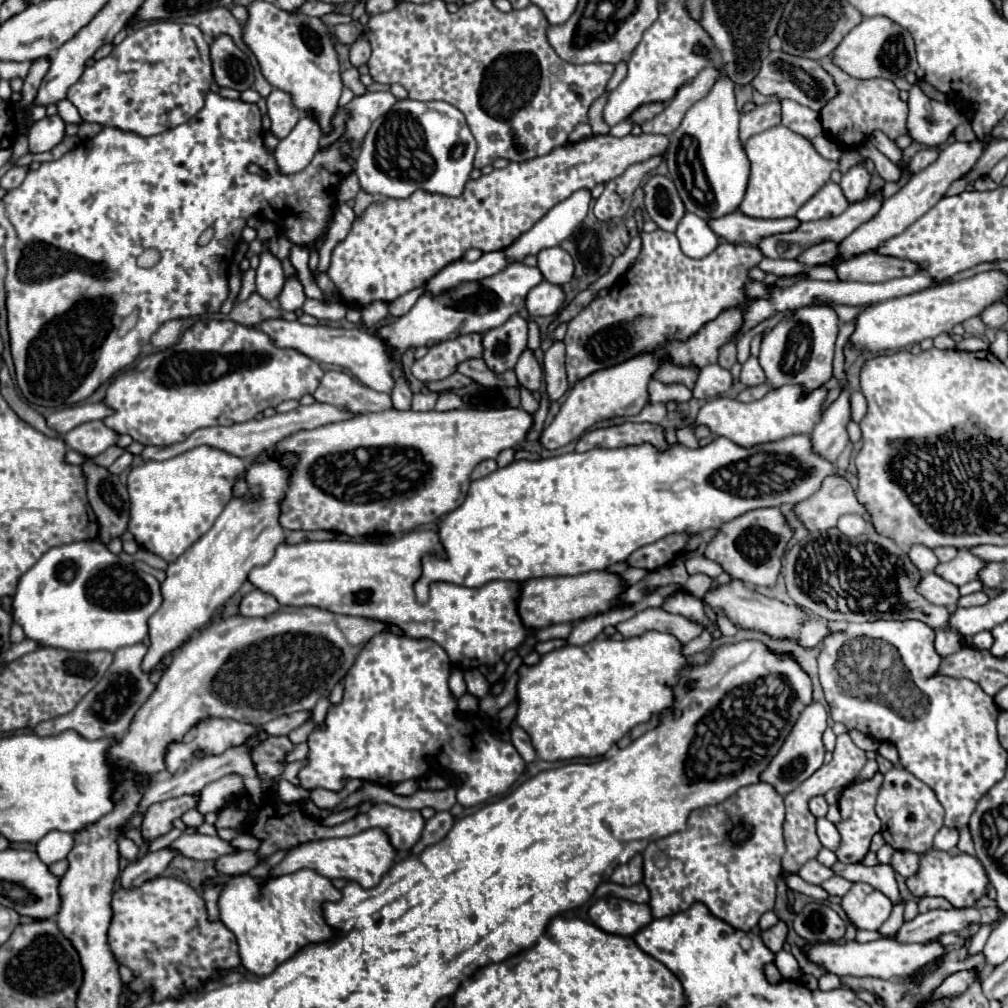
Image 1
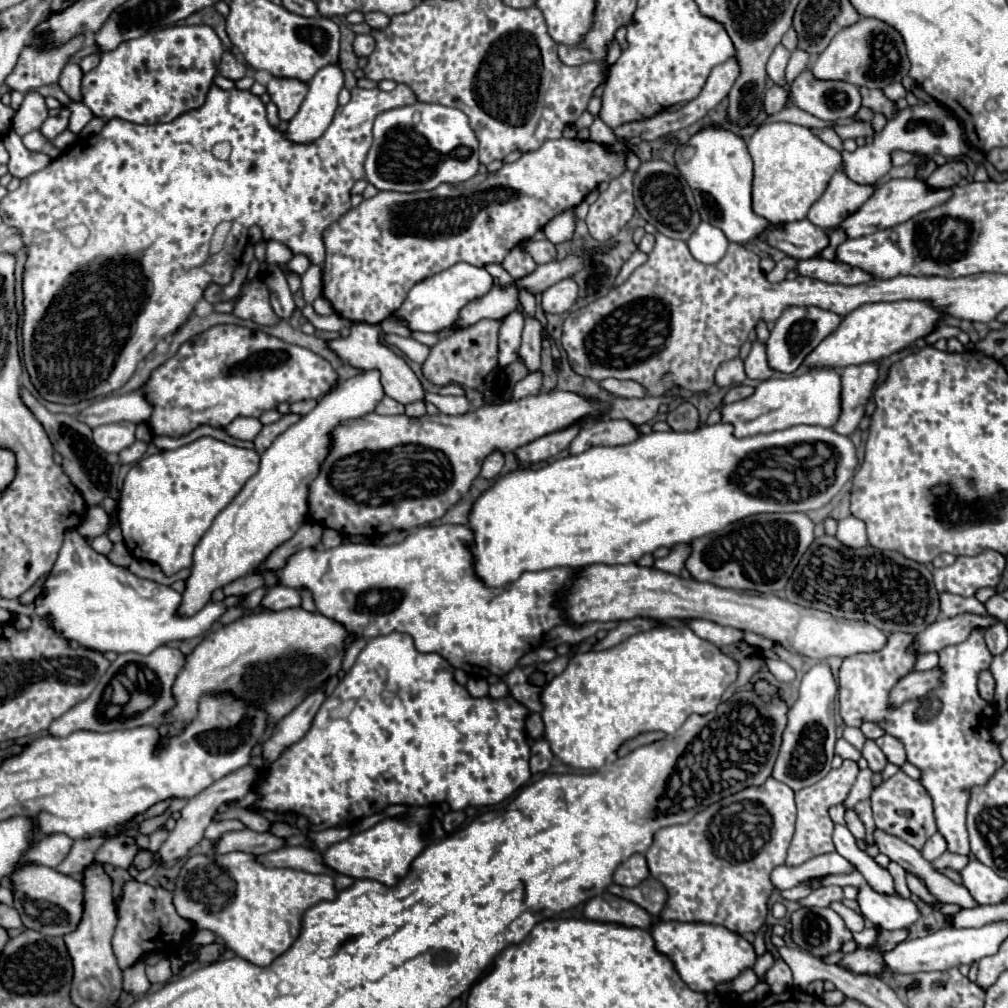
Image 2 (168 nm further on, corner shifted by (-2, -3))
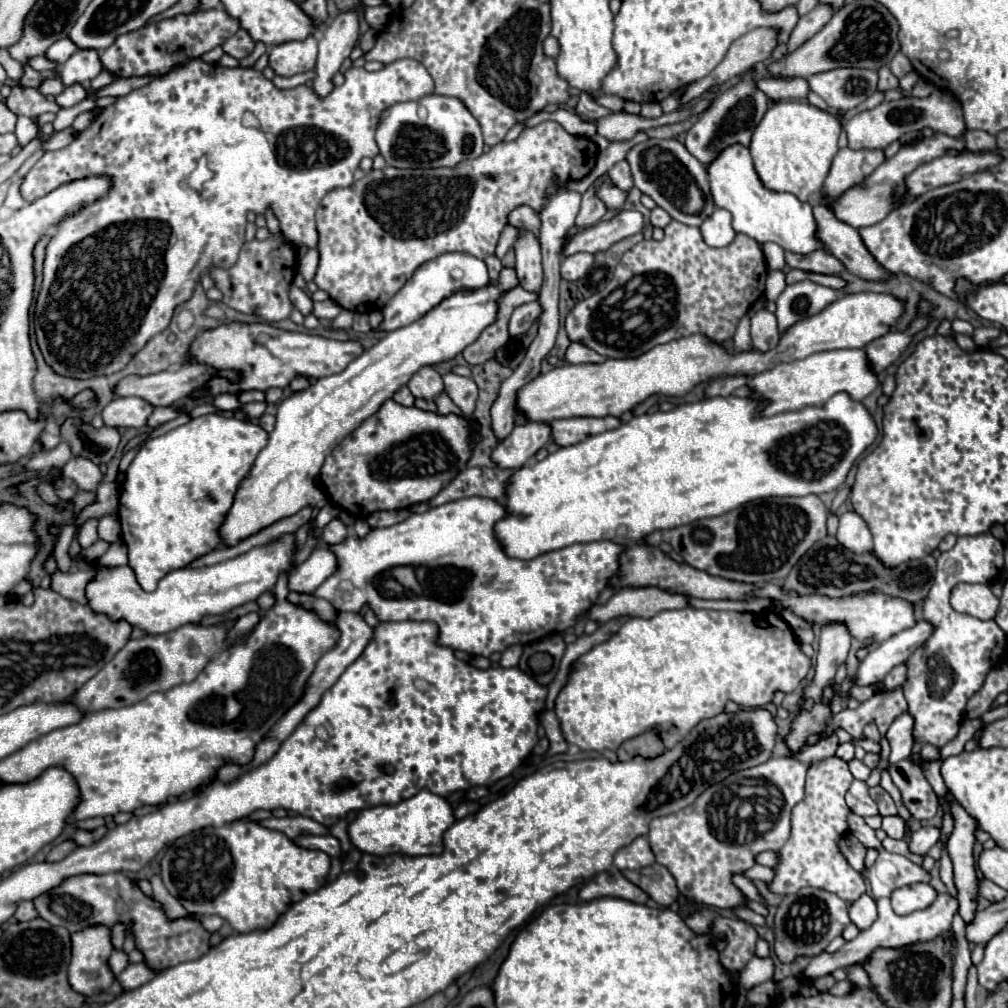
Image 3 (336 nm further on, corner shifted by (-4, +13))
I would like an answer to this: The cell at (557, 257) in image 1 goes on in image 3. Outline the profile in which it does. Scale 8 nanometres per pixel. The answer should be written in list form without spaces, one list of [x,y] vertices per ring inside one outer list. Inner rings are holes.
[[[520,206],[520,208],[514,208],[510,214],[508,214],[508,222],[516,228],[526,228],[530,232],[534,232],[538,236],[538,228],[540,228],[540,218],[536,216],[536,212],[530,208],[530,206]]]

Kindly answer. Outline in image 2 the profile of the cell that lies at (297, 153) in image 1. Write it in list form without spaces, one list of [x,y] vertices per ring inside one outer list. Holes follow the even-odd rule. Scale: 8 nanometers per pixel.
[[[324,66],[316,72],[316,76],[310,80],[308,84],[308,94],[298,110],[298,114],[290,120],[286,136],[290,142],[294,144],[310,144],[314,140],[318,140],[318,136],[322,136],[322,132],[326,132],[326,128],[330,126],[330,120],[338,108],[338,92],[344,86],[344,76],[340,66]]]

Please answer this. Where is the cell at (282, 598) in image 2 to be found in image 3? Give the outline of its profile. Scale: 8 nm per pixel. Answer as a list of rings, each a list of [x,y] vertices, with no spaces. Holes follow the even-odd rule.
[[[324,546],[316,548],[306,562],[302,562],[294,574],[288,578],[288,588],[292,592],[302,592],[302,594],[312,594],[328,576],[332,576],[338,568],[338,560],[334,552]]]

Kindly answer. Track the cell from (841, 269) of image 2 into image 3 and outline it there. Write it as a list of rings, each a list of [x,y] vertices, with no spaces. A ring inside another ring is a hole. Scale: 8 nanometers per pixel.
[[[816,250],[806,256],[786,252],[786,264],[790,268],[804,270],[804,272],[816,272],[816,274],[840,274],[844,270],[844,264],[840,264],[840,260],[836,260],[826,250]]]

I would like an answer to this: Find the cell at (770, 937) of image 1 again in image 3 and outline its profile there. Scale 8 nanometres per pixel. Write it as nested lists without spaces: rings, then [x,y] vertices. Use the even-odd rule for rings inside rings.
[[[754,956],[754,958],[746,964],[746,968],[740,972],[740,984],[742,984],[746,990],[750,990],[752,986],[770,980],[772,974],[774,974],[774,964],[772,964],[772,960],[770,960],[770,958],[758,958],[758,956]]]

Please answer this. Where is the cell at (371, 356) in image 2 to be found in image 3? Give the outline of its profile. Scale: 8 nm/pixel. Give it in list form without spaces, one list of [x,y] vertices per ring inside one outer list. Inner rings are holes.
[[[424,366],[420,372],[412,376],[412,380],[408,382],[408,388],[416,398],[436,400],[436,396],[444,392],[444,382],[442,382],[442,376],[432,366]]]

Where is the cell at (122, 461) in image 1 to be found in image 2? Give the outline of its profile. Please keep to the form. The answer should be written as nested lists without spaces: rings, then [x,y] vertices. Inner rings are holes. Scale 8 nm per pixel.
[[[134,442],[130,448],[124,448],[124,450],[120,452],[120,464],[138,462],[138,460],[144,456],[146,448],[148,448],[148,444],[144,444],[144,442]]]

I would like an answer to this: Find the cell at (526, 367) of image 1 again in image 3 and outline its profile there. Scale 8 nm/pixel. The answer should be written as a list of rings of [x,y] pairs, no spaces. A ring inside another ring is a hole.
[[[518,230],[514,250],[516,250],[516,272],[520,286],[526,290],[540,290],[542,264],[540,264],[538,238],[528,230]]]

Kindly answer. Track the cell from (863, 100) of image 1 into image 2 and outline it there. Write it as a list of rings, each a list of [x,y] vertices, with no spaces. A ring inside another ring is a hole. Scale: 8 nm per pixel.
[[[860,88],[862,92],[862,106],[870,108],[874,114],[884,114],[888,120],[896,116],[896,104],[884,96],[882,90],[870,90],[870,88]]]

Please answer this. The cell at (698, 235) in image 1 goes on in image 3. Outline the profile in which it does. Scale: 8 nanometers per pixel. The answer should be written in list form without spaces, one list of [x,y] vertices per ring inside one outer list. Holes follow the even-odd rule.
[[[716,208],[714,214],[708,220],[704,220],[700,230],[702,230],[704,242],[708,246],[714,246],[714,248],[728,246],[734,240],[734,236],[736,236],[736,232],[732,228],[730,212],[728,210],[720,210],[720,208]]]

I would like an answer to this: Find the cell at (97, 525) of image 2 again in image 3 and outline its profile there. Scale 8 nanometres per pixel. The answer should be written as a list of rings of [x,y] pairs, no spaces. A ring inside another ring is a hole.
[[[74,456],[72,460],[68,460],[62,468],[62,474],[72,478],[78,484],[78,488],[86,492],[94,492],[102,482],[100,468],[92,464],[92,460],[84,460],[82,456]]]

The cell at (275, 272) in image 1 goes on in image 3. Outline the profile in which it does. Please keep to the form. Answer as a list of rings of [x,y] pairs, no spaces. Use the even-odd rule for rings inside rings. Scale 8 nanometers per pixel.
[[[292,286],[292,288],[290,288],[290,300],[292,300],[292,304],[294,304],[304,316],[312,314],[312,304],[314,304],[314,302],[312,302],[312,298],[310,298],[304,290]]]

